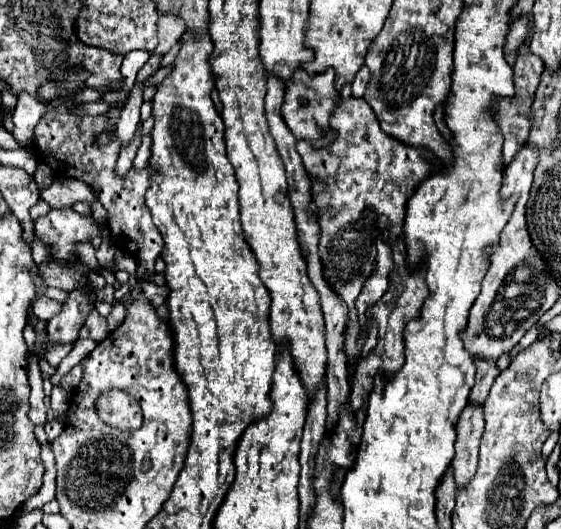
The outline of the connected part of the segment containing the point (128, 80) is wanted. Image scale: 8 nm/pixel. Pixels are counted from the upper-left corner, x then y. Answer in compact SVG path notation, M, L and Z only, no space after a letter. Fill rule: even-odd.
M133 50L124 56L120 69L123 75L124 86L118 91L130 92L135 84L138 71L148 61L150 55L150 53L145 51Z

